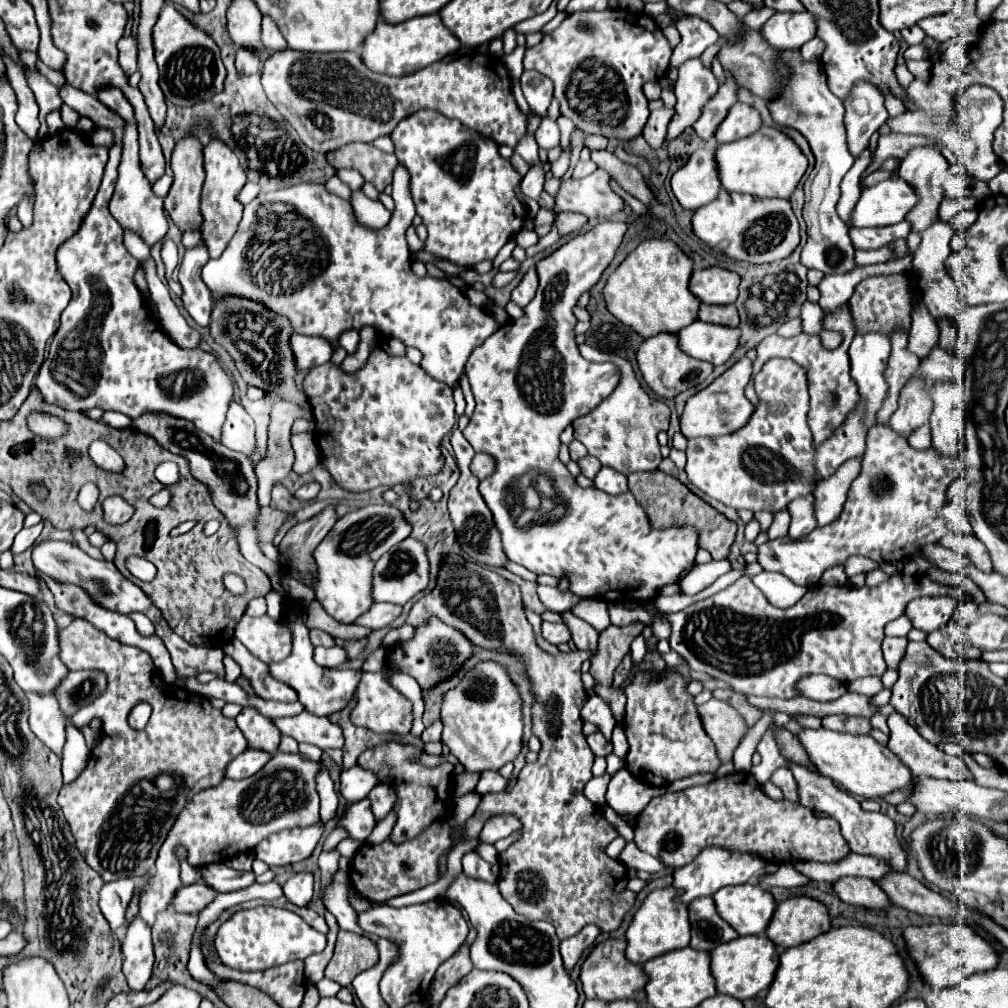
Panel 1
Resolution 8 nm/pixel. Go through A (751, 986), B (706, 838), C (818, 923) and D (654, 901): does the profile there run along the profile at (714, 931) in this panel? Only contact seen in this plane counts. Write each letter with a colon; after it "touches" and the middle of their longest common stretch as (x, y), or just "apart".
A: touches (723, 943)
B: apart
C: apart
D: touches (689, 923)

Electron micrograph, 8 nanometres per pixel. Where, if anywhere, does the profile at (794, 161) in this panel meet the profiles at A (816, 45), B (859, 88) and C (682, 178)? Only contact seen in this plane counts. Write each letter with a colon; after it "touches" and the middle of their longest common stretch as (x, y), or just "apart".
A: apart
B: apart
C: touches (717, 166)

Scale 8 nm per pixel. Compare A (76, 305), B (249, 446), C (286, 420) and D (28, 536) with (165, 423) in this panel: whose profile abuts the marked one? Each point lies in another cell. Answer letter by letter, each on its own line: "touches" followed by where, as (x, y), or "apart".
A: touches (180, 418)
B: touches (234, 449)
C: touches (257, 488)
D: apart

